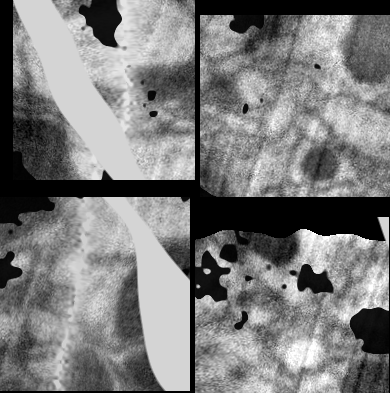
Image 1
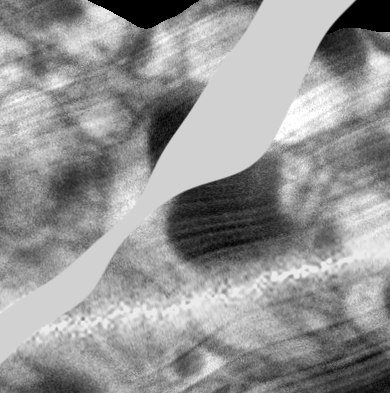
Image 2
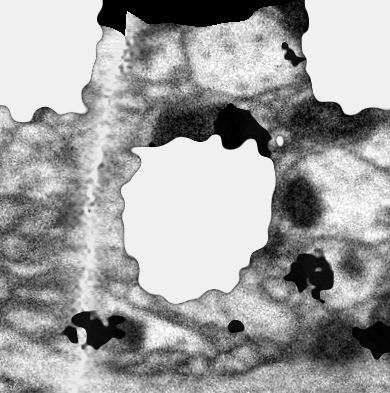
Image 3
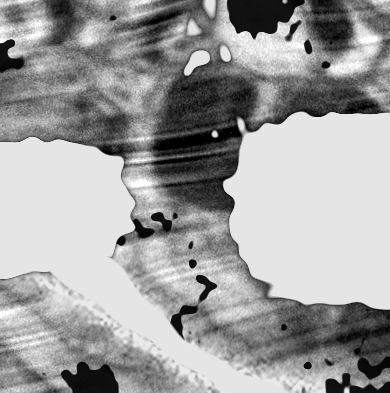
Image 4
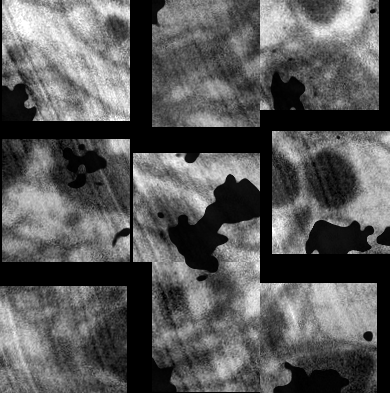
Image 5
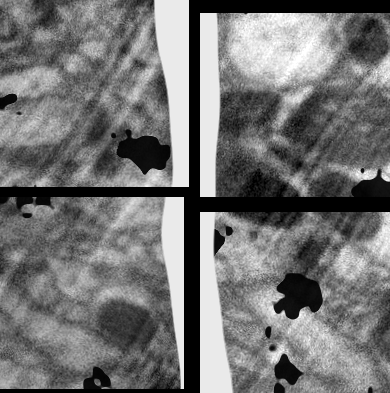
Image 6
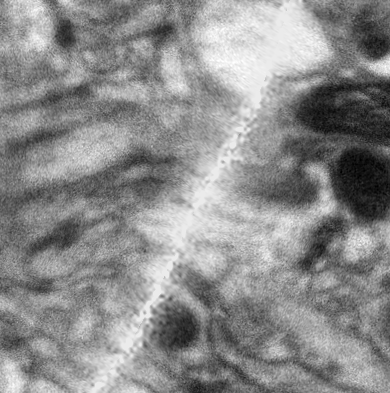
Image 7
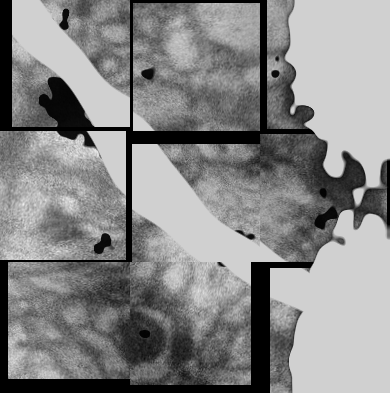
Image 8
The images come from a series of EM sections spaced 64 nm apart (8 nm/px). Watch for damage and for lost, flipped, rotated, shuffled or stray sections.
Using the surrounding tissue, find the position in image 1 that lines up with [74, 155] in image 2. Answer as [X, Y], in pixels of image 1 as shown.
[271, 390]

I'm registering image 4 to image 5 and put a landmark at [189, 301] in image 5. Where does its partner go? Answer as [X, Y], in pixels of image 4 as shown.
[29, 23]

